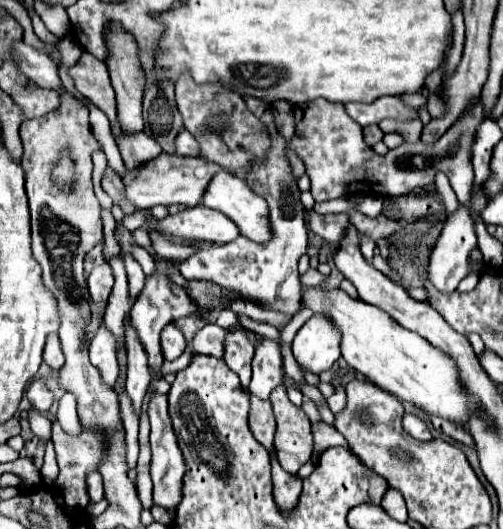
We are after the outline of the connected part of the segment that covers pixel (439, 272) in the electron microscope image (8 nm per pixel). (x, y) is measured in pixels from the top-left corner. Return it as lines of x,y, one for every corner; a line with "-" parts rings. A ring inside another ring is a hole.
458,208
452,216
446,218
446,226
442,230
442,236
436,242
436,248
430,256
430,282
440,292
452,292
456,290
458,282
468,274
468,262
470,262
470,250
476,248
476,234
474,234
474,222
470,208

